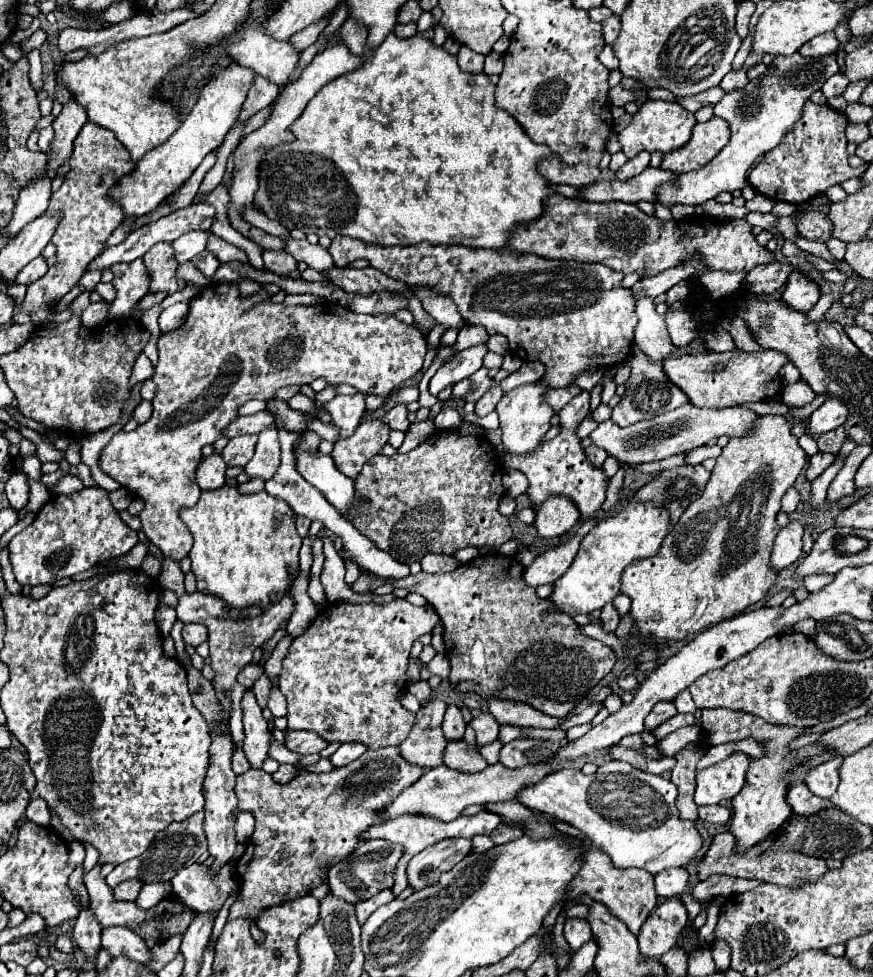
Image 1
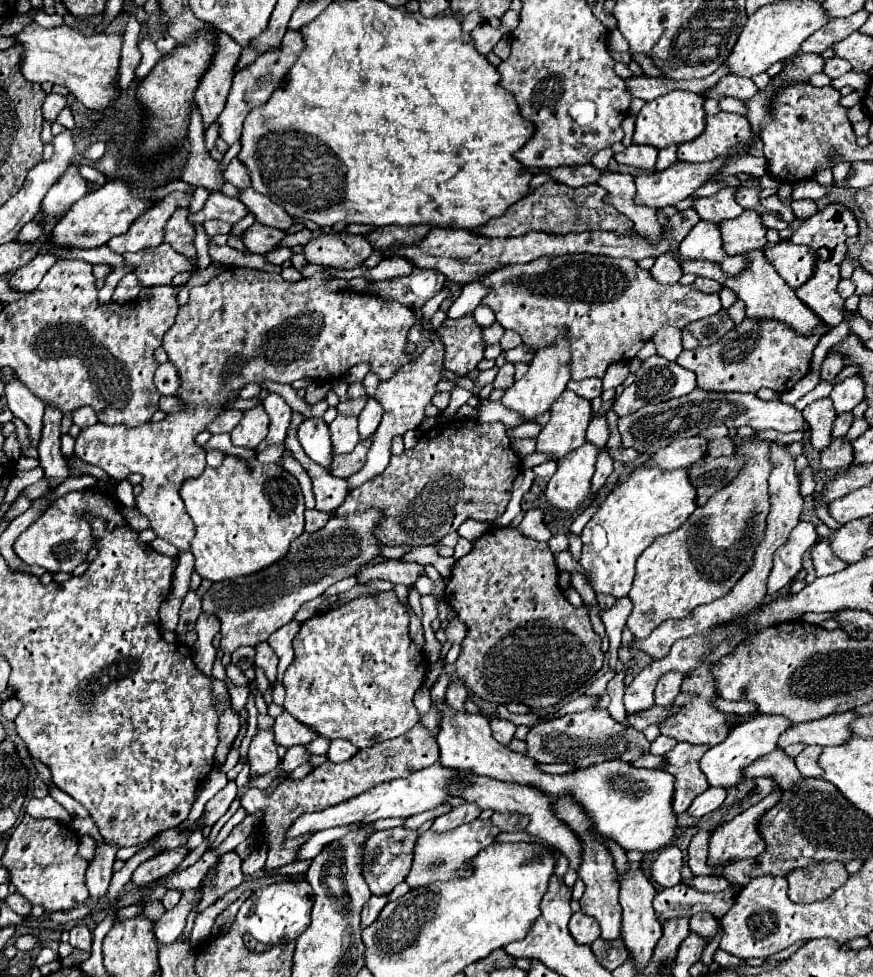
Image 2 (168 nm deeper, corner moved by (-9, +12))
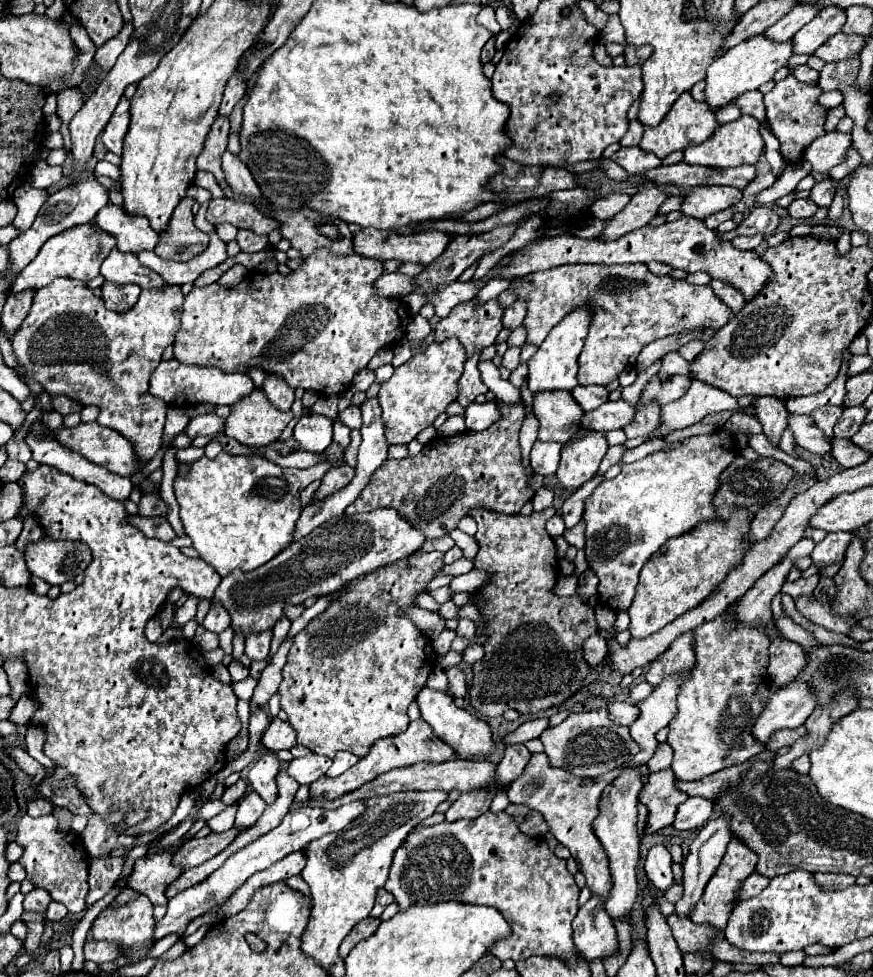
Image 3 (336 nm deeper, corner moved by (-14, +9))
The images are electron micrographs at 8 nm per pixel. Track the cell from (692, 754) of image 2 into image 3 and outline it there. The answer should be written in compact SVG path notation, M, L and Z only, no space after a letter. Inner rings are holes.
M672 769L650 773L648 783L638 793L638 801L646 805L648 809L648 821L644 827L644 833L656 833L662 827L668 827L674 819L676 807L688 799L686 793L680 793L676 789L676 777Z

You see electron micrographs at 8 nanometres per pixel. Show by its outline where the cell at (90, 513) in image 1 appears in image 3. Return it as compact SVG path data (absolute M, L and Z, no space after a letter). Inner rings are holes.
M42 537L26 547L26 567L50 585L62 585L80 575L92 561L90 549L80 541L54 541Z

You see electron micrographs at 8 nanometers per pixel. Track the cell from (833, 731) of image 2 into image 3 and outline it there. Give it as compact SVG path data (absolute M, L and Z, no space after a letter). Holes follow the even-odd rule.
M796 727L796 729L778 729L770 739L768 739L768 745L764 745L764 749L772 749L774 753L780 749L780 747L786 747L786 745L792 745L792 741L800 739L804 735L804 727Z

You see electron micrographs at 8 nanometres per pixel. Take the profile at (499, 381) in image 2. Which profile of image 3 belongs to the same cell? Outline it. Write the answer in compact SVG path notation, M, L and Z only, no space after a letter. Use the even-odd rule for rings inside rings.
M508 347L508 351L502 357L502 365L508 367L510 371L514 371L520 363L520 347Z

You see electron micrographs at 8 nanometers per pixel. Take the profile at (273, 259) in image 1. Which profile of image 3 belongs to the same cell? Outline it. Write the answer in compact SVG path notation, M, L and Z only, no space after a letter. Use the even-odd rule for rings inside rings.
M238 231L236 243L240 245L240 249L244 253L256 253L256 251L264 251L266 249L268 237L266 235L256 235L256 233L250 233L250 231Z

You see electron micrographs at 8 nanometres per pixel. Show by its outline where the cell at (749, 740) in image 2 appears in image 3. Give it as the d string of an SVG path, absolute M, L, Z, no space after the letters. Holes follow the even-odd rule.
M792 681L790 685L776 689L766 709L758 717L752 733L756 739L766 743L768 737L778 729L804 725L814 707L816 693L812 693L812 687L804 685L802 681Z

